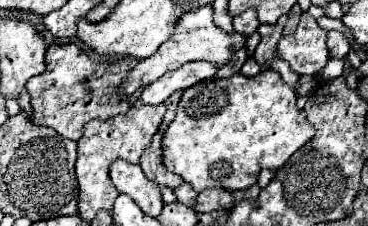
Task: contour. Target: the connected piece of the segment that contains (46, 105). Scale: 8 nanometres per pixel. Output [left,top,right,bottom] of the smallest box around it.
[27,44,137,140]

